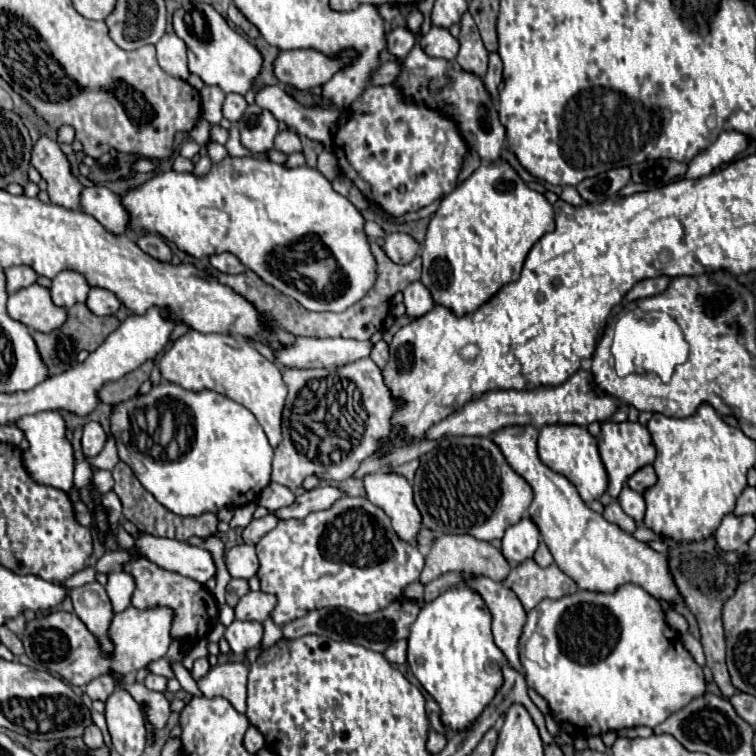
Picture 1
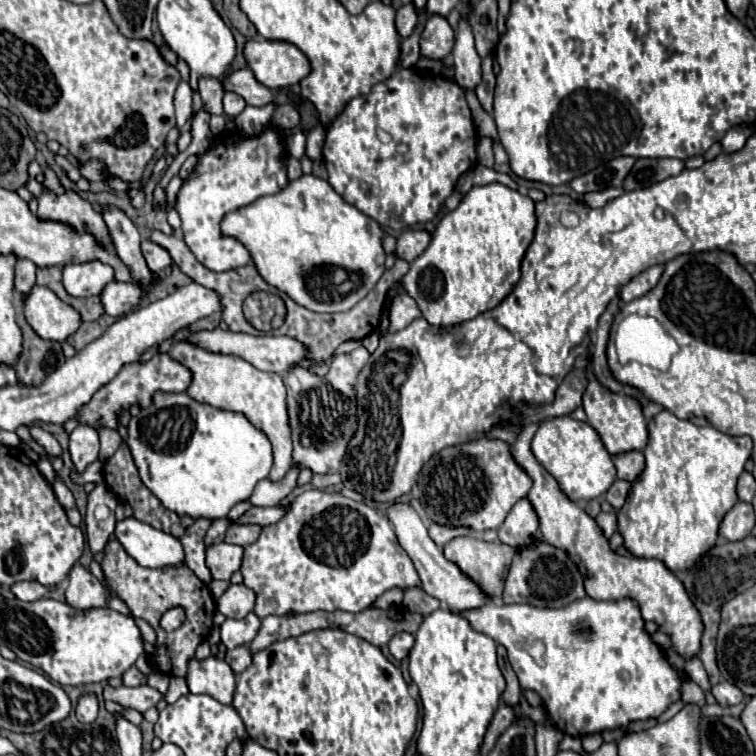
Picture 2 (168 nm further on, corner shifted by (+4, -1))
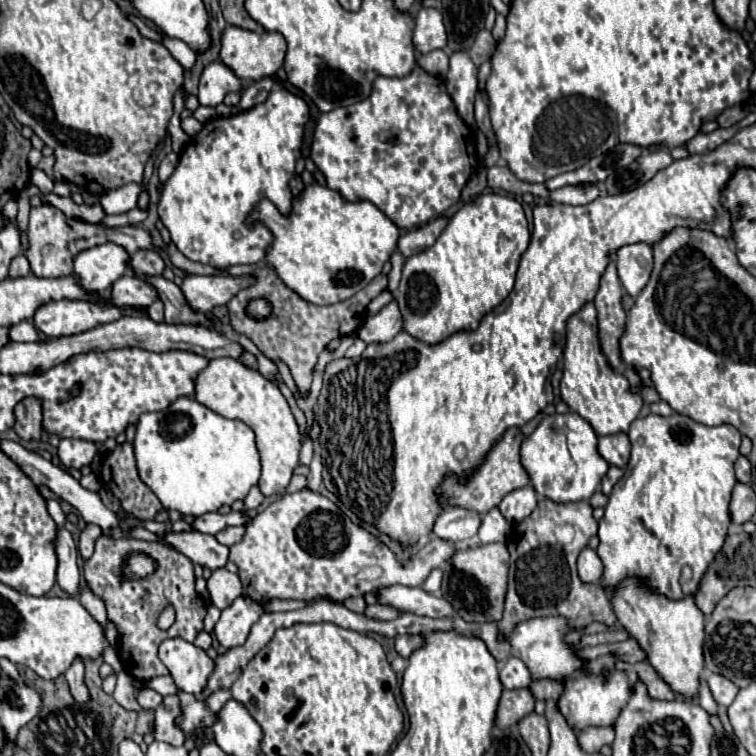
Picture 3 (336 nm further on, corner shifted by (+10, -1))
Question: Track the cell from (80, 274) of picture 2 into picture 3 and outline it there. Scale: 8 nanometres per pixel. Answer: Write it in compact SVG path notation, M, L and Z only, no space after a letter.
M104 243L78 253L78 257L74 259L72 275L86 291L102 293L126 273L128 261L130 255L126 253L126 249L114 243Z

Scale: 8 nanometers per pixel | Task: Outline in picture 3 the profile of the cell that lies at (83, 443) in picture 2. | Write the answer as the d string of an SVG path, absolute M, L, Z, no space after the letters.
M62 439L58 445L60 463L66 469L82 469L92 463L98 447L86 439Z

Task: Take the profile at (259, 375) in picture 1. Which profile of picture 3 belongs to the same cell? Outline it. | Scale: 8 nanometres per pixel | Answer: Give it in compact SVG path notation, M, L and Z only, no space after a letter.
M222 357L212 359L206 369L198 373L194 399L222 417L234 417L250 425L250 429L256 433L256 445L262 459L262 475L258 487L266 497L284 493L298 465L300 433L290 405L280 389L266 377L262 377L256 369L246 369L246 365L242 365L240 361Z

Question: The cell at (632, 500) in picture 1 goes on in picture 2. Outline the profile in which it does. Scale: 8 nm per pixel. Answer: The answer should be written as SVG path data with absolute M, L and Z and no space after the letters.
M616 479L616 481L610 485L610 489L606 491L606 499L608 499L608 503L610 503L614 509L620 509L620 507L624 505L624 499L626 499L628 491L630 491L630 483L628 483L628 481L622 481L622 479Z

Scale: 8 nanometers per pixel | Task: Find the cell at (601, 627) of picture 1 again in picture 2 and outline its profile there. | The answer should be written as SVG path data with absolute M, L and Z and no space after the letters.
M584 597L560 609L536 609L530 605L488 601L482 607L460 611L460 615L472 629L490 635L508 649L508 659L518 675L520 687L532 689L542 697L552 723L566 735L582 737L606 729L620 729L632 721L660 717L670 703L680 701L680 673L668 665L662 651L650 641L644 631L640 609L632 599L596 601Z

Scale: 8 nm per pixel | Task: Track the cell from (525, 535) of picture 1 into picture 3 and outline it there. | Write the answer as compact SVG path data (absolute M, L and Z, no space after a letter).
M522 487L522 489L510 491L502 499L498 509L510 525L516 525L518 521L524 521L534 511L534 505L536 505L536 491L532 487Z

